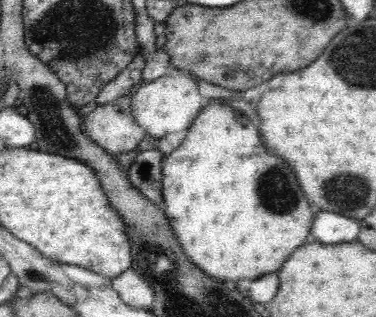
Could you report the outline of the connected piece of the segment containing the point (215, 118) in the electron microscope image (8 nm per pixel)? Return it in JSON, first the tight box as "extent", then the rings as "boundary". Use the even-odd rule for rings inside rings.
{"extent":[161,99,315,286],"boundary":[[[211,99],[206,101],[204,108],[201,110],[199,116],[192,123],[192,125],[185,131],[186,138],[179,148],[171,152],[165,158],[164,166],[162,167],[163,186],[161,186],[161,194],[163,195],[166,218],[168,219],[173,236],[177,237],[177,241],[183,249],[185,256],[193,261],[193,264],[201,269],[207,277],[213,277],[213,280],[223,281],[230,286],[233,282],[236,284],[239,280],[252,280],[259,278],[261,275],[278,271],[282,263],[289,258],[289,254],[293,254],[299,246],[307,243],[307,236],[309,236],[311,226],[315,217],[315,210],[307,208],[307,200],[303,196],[303,190],[293,174],[293,170],[289,170],[289,166],[285,164],[285,160],[267,154],[265,146],[261,146],[261,135],[257,130],[257,126],[241,126],[243,124],[243,114],[239,111],[233,110],[220,99]]]}

